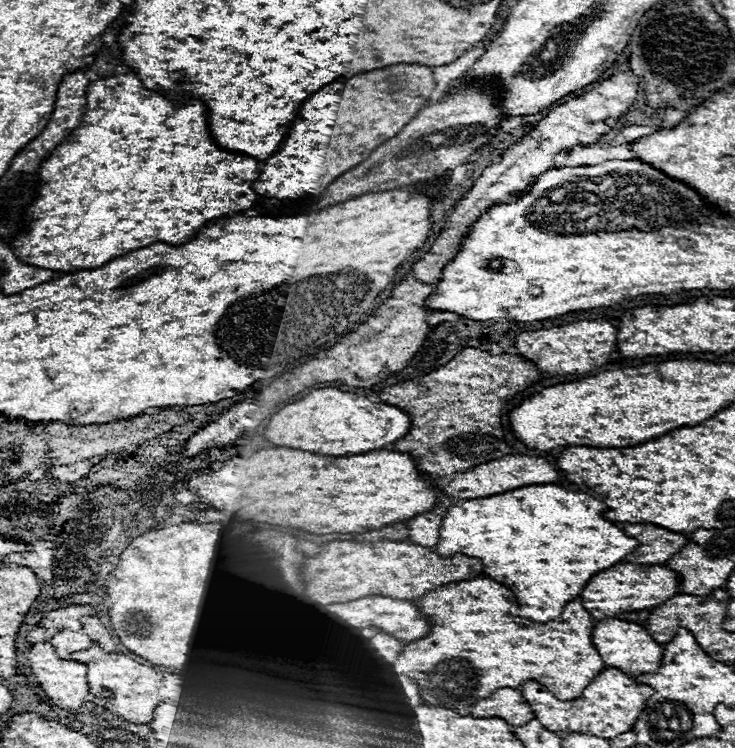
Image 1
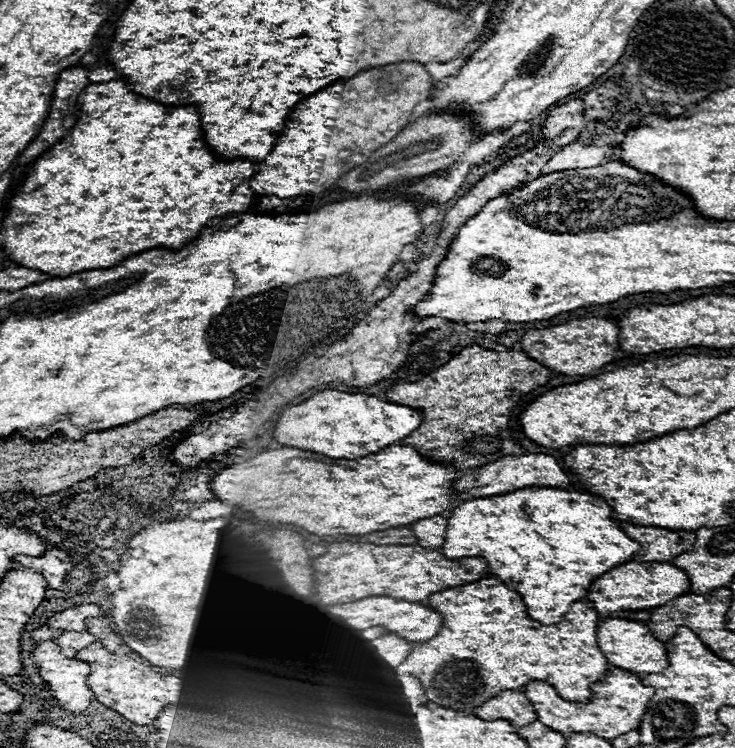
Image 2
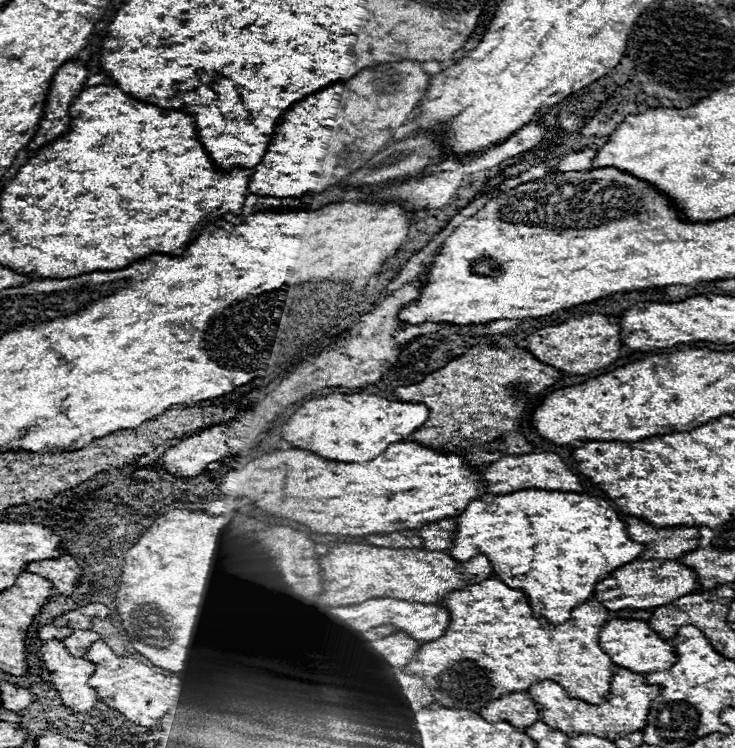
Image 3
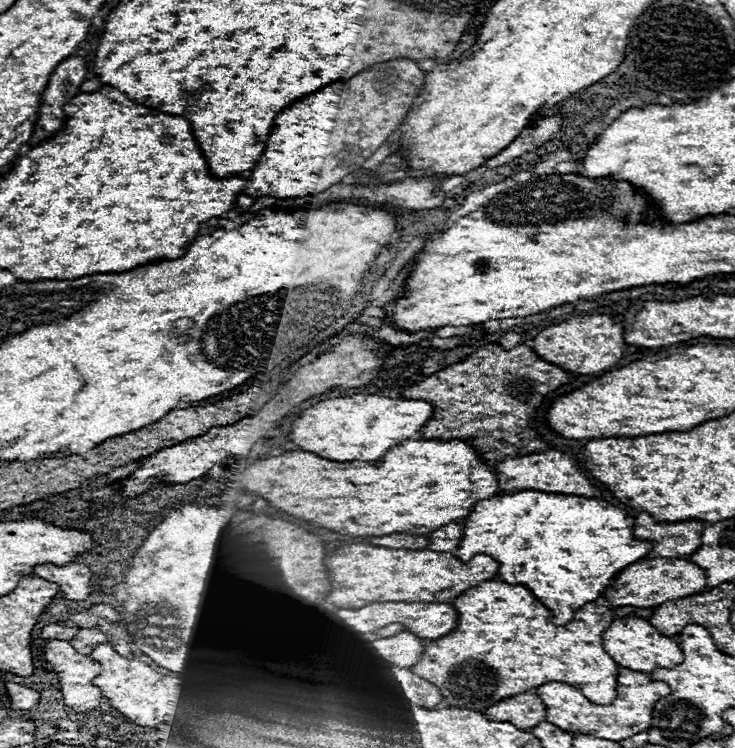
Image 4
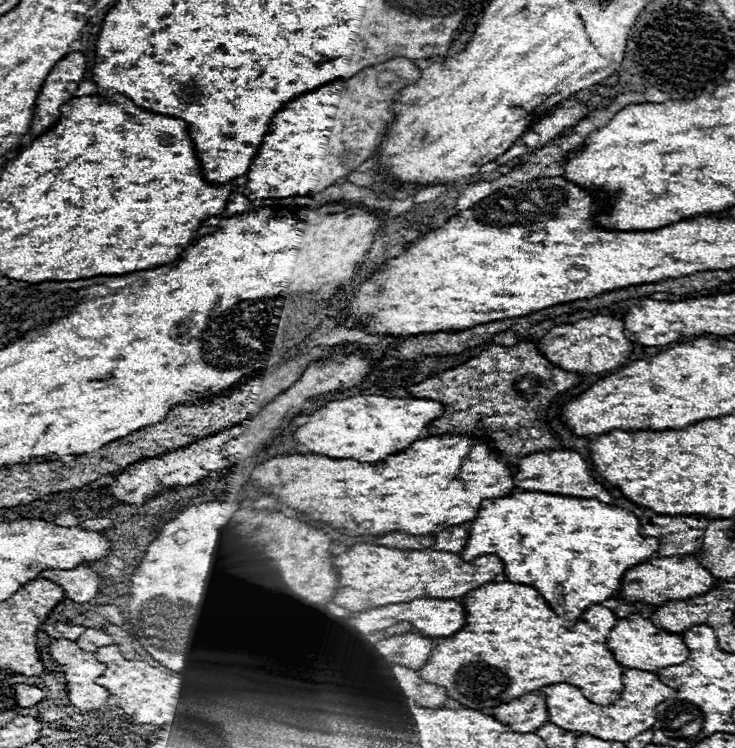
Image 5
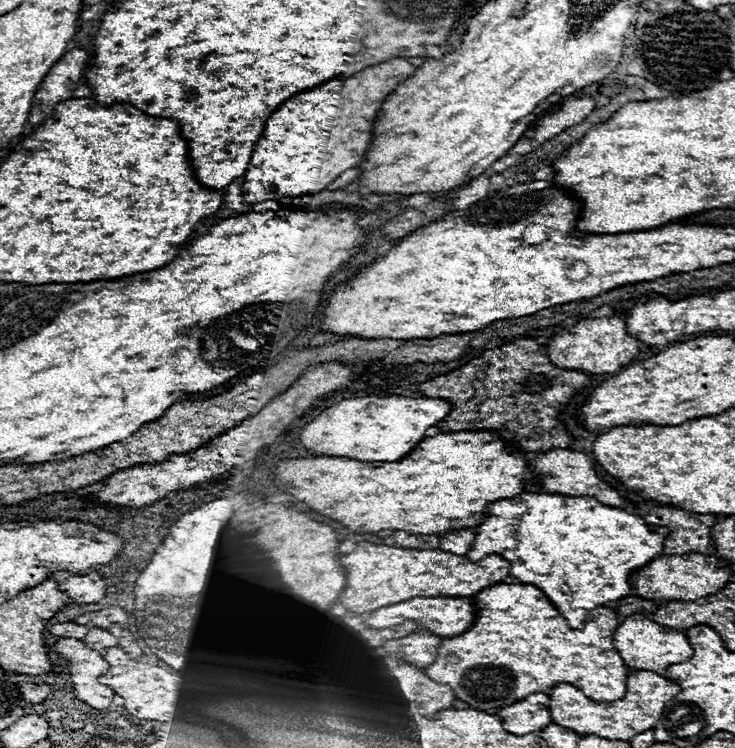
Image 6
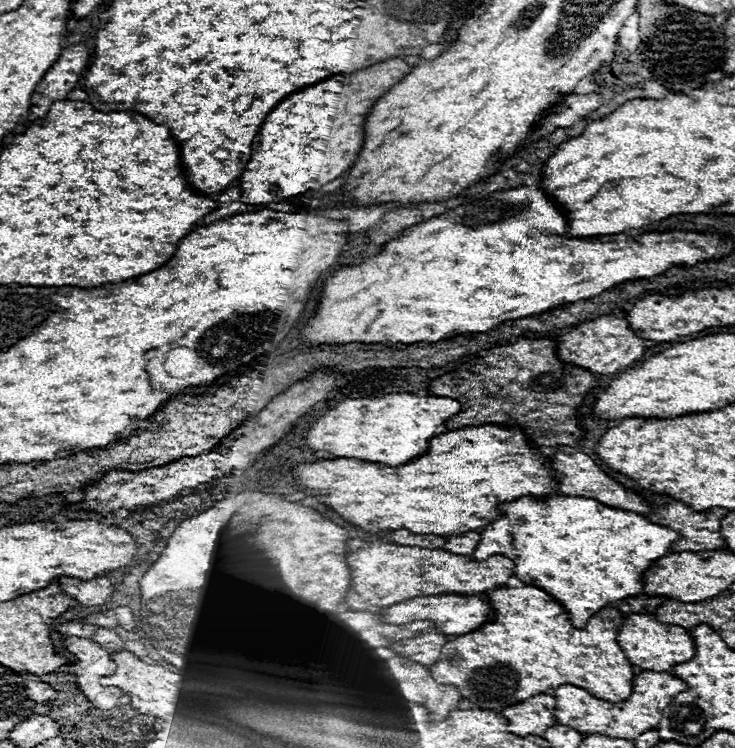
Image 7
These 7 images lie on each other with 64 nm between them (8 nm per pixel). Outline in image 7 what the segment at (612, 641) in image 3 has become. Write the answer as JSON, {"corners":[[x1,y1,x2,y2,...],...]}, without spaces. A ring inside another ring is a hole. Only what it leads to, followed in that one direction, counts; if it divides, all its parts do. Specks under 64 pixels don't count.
{"corners":[[632,614,624,620,618,636,616,636,620,648,624,650,626,658,642,668,642,670,652,670,652,672,670,672,674,664,682,664,688,662,696,656,696,648,694,648,694,640,690,636,690,632,686,632,680,626,672,626,672,624,662,624,656,618,648,616,648,614]]}

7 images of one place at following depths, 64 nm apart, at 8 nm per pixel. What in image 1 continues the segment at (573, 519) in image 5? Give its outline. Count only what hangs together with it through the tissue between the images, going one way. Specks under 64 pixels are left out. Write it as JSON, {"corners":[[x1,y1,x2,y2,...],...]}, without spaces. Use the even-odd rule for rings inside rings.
{"corners":[[558,484,522,486,488,498,464,500,448,508,434,552,446,558,454,554,480,558,484,574,516,594,522,618,552,622,568,602,580,596,592,576,638,548,634,538,604,518,606,510,600,500,584,492,566,492]]}

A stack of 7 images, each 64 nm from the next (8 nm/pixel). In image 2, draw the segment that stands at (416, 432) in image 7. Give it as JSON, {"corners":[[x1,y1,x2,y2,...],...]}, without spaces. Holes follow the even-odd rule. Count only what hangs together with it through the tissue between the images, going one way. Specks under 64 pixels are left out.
{"corners":[[326,390,326,392,314,394,312,398,304,400,298,406,290,406,282,414,282,418,276,422,274,438,280,444,284,444,284,446,292,446,292,448,324,454,328,458,358,460,358,458,364,458,368,454,376,454,376,452,384,450,386,446,410,436,420,424,422,424,422,412,420,410,406,408,402,404,394,404,394,402,388,402,388,400,380,400,376,396,346,394,346,392,338,392,338,390]]}

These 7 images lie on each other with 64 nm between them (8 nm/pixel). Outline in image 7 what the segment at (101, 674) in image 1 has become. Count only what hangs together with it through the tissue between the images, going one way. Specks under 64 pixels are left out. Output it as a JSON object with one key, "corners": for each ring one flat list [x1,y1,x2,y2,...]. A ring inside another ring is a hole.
{"corners":[[114,652,112,660,116,662,116,672,112,676,102,678,102,684,108,686,118,686,122,688,124,694,128,694,132,698,130,706,136,708,142,714,154,714,156,718,174,718,174,698,180,698,180,688,182,688,182,676,158,666,158,664,146,664,140,658,136,658,132,652]]}

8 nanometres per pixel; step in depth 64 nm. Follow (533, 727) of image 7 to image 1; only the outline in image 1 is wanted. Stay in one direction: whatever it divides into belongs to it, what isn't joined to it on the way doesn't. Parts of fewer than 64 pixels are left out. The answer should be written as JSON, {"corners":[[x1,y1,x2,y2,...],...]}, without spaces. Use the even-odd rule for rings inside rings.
{"corners":[[500,688,492,696,480,700,470,708,472,716,482,718,502,718,512,726,528,724,534,718,534,712,526,698,514,688]]}

